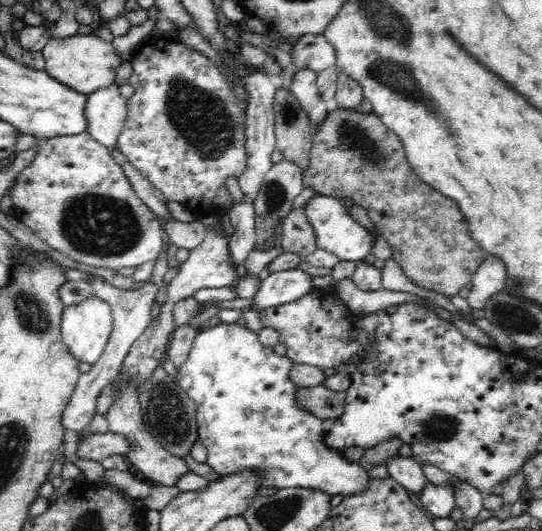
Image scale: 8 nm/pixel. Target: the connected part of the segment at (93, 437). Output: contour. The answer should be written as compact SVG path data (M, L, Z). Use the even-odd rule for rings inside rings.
M111 432L91 434L77 443L77 458L84 461L97 461L112 455L125 456L128 453L129 442L125 438Z

